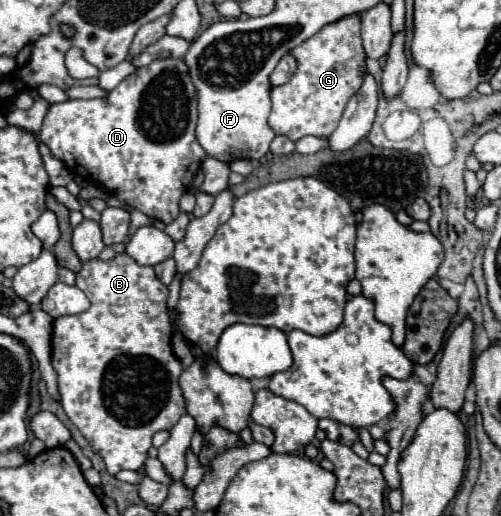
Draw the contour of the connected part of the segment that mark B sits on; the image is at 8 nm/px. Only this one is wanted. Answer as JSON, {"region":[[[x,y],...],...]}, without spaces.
{"region":[[[126,252],[116,254],[110,260],[96,260],[94,258],[94,260],[82,262],[82,270],[76,274],[76,286],[87,295],[91,301],[91,306],[86,312],[82,312],[82,314],[76,314],[76,316],[70,316],[70,318],[56,318],[54,320],[52,366],[54,366],[56,374],[58,374],[58,392],[60,392],[60,404],[62,404],[64,412],[76,424],[76,428],[84,434],[84,438],[92,444],[92,448],[104,458],[108,474],[116,476],[120,472],[120,468],[140,468],[142,464],[136,466],[136,460],[146,460],[148,458],[148,448],[152,446],[152,434],[156,434],[160,430],[172,430],[176,426],[176,422],[180,420],[180,416],[186,412],[182,390],[178,386],[178,376],[180,376],[180,372],[184,368],[178,362],[178,358],[172,354],[172,346],[170,346],[172,324],[170,324],[168,308],[166,308],[168,288],[156,278],[152,266],[140,266],[140,264],[136,264]]]}

